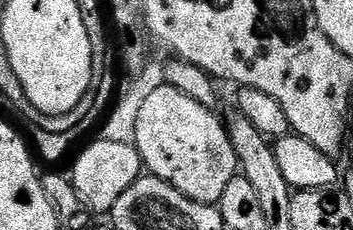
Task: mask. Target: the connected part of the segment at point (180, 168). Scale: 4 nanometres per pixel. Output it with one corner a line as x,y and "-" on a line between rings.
163,83
152,88
144,99
144,107
140,107
140,119
136,119
136,135
132,142
149,176
158,177
164,183
176,187
176,191
188,199
213,206
217,206
220,195
224,195
224,187
228,187
228,183
232,183
239,172
236,151
232,151
223,118
216,114
214,109
205,109
196,103
196,99
188,99
184,91
176,91
171,85

